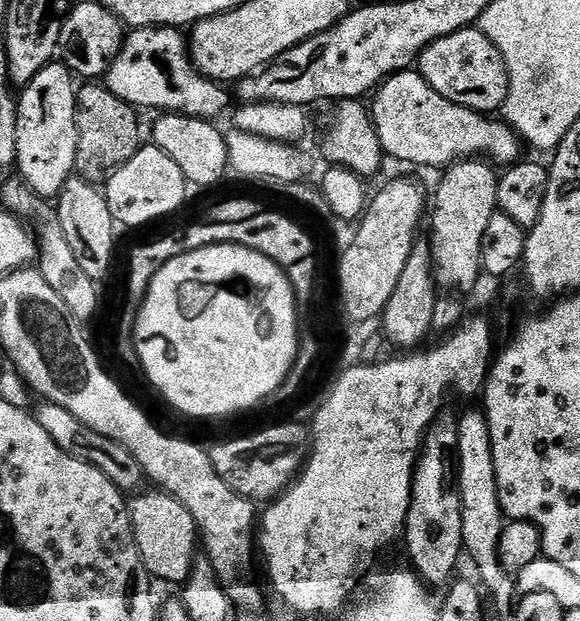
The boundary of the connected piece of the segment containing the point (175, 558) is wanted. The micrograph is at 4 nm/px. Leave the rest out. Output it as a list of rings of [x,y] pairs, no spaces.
[[[155,491],[144,492],[136,501],[131,501],[132,533],[140,551],[143,571],[168,584],[180,586],[192,572],[198,556],[196,523],[182,502],[178,502],[166,491]]]

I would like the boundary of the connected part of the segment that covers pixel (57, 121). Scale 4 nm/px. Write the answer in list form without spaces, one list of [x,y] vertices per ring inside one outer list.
[[[47,64],[29,84],[23,85],[16,105],[16,162],[19,175],[37,197],[59,197],[62,186],[76,166],[76,90],[73,73],[67,64]]]

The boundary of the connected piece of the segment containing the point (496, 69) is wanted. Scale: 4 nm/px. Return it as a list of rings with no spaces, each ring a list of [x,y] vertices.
[[[479,27],[459,28],[427,44],[418,57],[418,71],[425,82],[448,100],[476,112],[492,114],[503,109],[508,93],[508,71],[499,50]]]

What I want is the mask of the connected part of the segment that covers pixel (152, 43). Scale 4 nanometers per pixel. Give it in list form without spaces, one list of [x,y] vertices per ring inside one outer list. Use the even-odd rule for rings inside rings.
[[[147,24],[145,28],[132,28],[125,35],[121,45],[112,57],[111,64],[102,76],[102,82],[116,95],[137,110],[143,108],[164,108],[170,114],[185,114],[201,118],[216,118],[228,104],[228,92],[223,83],[211,76],[205,76],[192,62],[189,41],[179,27],[171,24]]]

